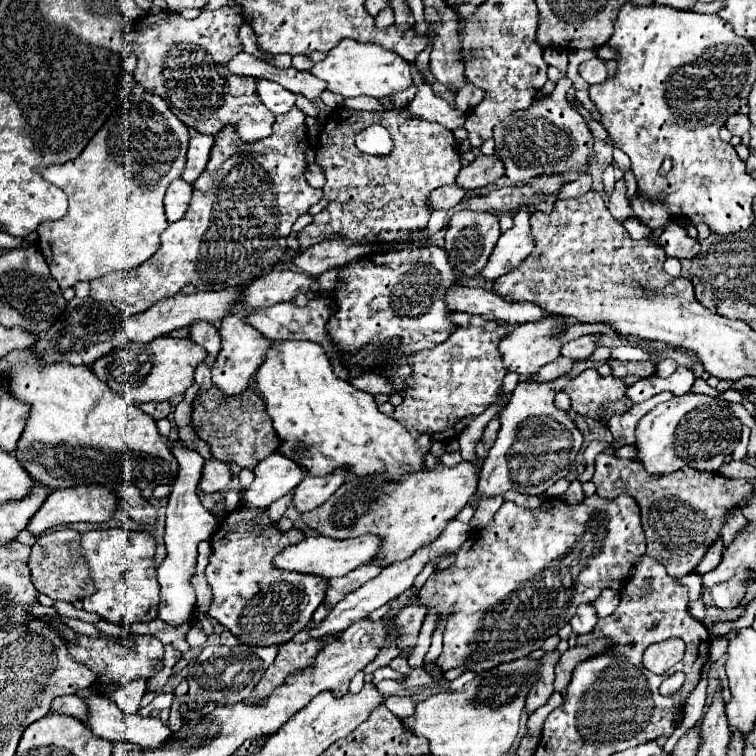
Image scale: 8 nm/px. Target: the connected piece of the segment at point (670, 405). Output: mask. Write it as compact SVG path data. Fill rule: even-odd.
M686 393L656 405L636 427L638 459L652 475L668 475L682 465L694 465L698 471L718 471L724 459L740 443L742 421L734 415L728 401L720 397Z

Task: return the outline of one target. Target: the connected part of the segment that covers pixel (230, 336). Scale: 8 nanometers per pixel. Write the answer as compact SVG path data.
M236 311L228 313L220 323L220 337L222 337L222 351L216 357L212 365L212 383L222 389L222 393L242 393L248 389L250 377L258 371L258 367L264 363L266 353L270 349L270 341L262 337L248 321L246 317L252 311Z

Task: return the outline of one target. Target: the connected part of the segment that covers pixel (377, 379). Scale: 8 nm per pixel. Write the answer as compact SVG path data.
M364 373L364 375L358 375L358 377L350 377L348 379L354 387L358 387L360 391L366 391L370 395L376 395L376 393L386 393L386 395L392 395L394 393L394 387L390 387L390 381L386 381L384 377L380 375L374 375L374 373Z

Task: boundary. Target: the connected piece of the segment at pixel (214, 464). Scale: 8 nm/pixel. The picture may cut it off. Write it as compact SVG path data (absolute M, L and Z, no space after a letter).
M208 459L202 467L202 479L198 487L202 493L218 493L224 491L230 481L232 481L232 473L228 465L216 459Z

